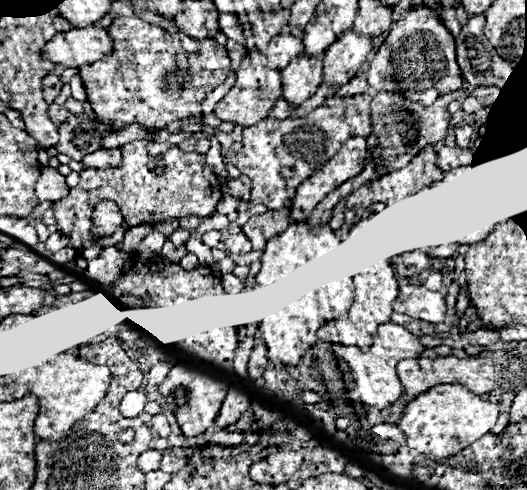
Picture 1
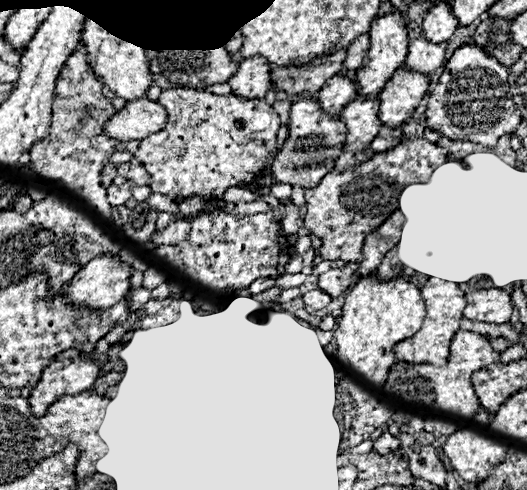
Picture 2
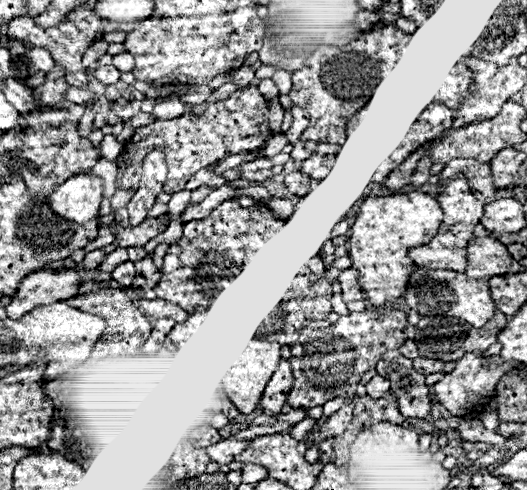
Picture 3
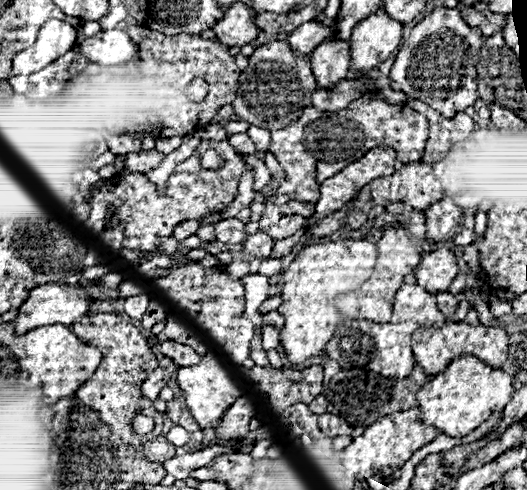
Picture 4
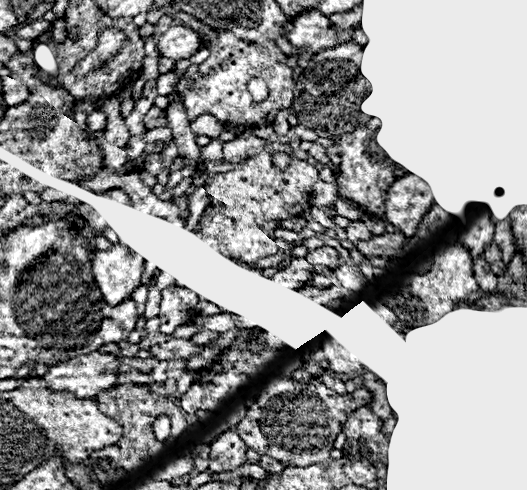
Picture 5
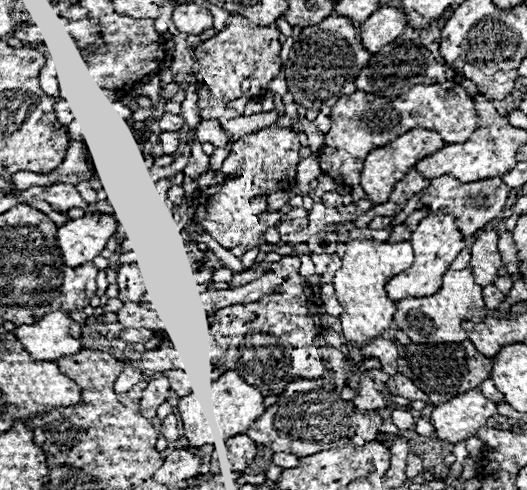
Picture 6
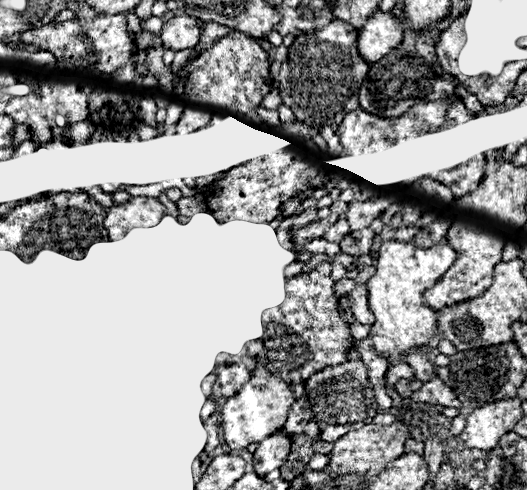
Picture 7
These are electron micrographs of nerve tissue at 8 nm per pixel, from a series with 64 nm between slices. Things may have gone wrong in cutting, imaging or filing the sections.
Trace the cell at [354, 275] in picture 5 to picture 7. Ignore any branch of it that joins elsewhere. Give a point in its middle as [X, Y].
[358, 243]

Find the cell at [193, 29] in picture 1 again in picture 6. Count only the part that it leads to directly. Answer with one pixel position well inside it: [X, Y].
[305, 8]

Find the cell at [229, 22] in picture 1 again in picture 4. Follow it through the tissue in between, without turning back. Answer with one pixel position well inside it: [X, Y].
[268, 23]

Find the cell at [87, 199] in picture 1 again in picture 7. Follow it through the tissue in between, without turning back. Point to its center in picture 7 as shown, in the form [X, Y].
[248, 196]

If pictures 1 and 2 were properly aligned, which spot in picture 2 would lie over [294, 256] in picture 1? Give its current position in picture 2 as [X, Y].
[373, 301]

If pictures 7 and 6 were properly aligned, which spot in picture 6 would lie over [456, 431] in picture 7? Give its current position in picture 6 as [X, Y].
[426, 423]

